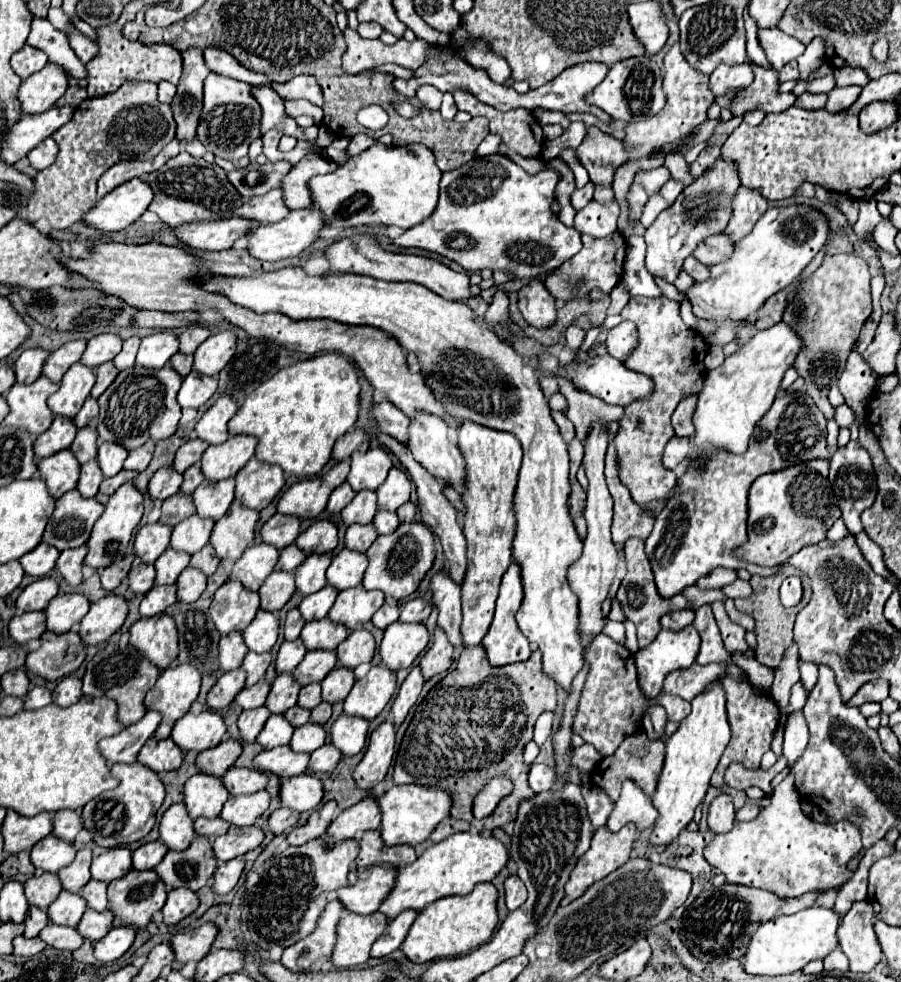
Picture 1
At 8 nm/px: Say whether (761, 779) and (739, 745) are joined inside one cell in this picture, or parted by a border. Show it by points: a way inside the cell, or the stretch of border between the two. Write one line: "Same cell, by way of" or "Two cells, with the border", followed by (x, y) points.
Two cells, with the border (725, 784), (724, 776), (730, 764), (740, 763), (743, 764), (746, 768), (749, 768), (753, 771), (761, 770)

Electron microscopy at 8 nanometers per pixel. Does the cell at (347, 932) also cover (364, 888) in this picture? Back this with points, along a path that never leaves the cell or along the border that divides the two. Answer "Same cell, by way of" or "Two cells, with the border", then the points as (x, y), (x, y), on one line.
Two cells, with the border (349, 911), (365, 915), (379, 911)

